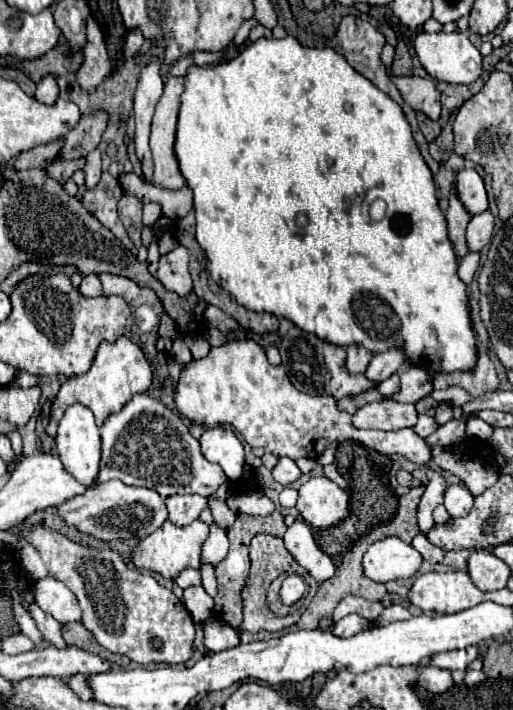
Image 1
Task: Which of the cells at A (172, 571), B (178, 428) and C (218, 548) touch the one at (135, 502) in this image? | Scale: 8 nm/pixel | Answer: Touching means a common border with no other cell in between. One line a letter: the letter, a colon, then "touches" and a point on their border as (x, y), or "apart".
A: touches (154, 531)
B: touches (133, 485)
C: apart

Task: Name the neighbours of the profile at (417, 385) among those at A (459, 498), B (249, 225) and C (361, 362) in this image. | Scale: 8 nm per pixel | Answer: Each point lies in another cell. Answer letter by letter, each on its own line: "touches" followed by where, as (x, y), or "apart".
A: apart
B: touches (414, 365)
C: apart

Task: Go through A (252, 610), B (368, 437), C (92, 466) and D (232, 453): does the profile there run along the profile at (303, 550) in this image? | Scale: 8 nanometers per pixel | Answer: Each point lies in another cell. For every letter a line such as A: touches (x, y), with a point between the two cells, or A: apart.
A: touches (297, 562)
B: apart
C: apart
D: apart

